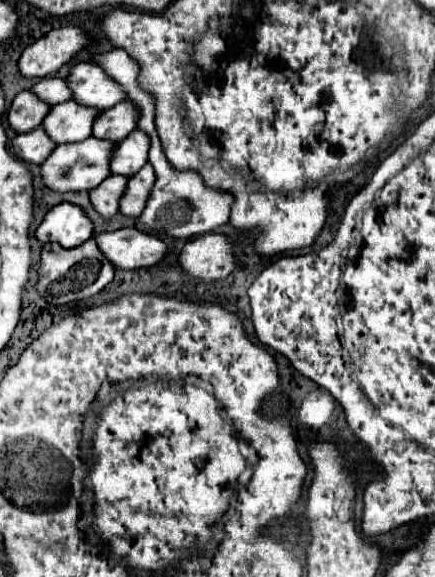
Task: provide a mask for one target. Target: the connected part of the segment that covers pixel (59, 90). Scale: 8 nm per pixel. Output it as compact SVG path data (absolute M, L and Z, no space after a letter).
M46 77L40 79L32 89L30 89L40 101L48 103L48 105L56 105L56 103L64 103L70 99L70 89L66 87L64 79L58 77Z

